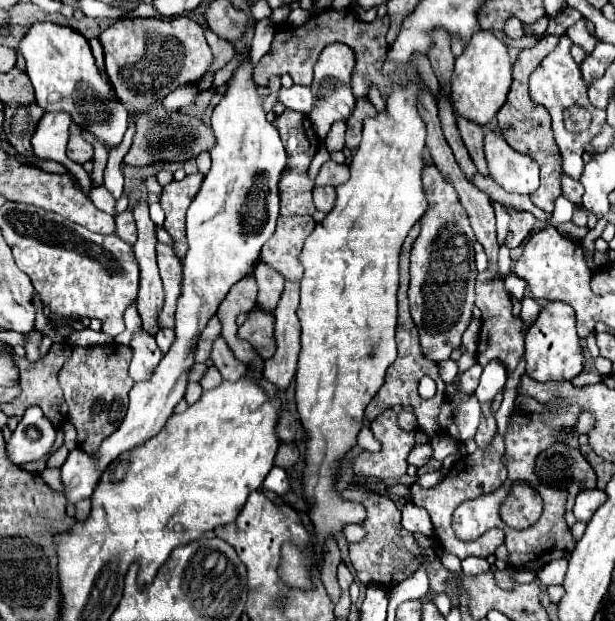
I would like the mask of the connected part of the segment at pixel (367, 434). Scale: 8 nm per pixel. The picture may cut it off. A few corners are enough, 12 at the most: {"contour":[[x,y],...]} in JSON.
{"contour":[[367,426],[361,428],[357,442],[367,452],[379,452],[381,442]]}

